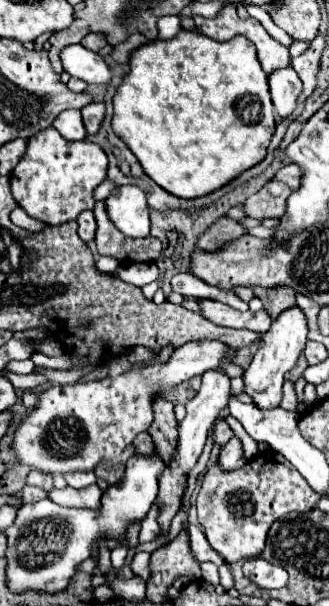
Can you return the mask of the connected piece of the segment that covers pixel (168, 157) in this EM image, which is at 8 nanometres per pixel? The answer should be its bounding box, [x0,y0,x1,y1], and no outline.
[112,30,276,200]

